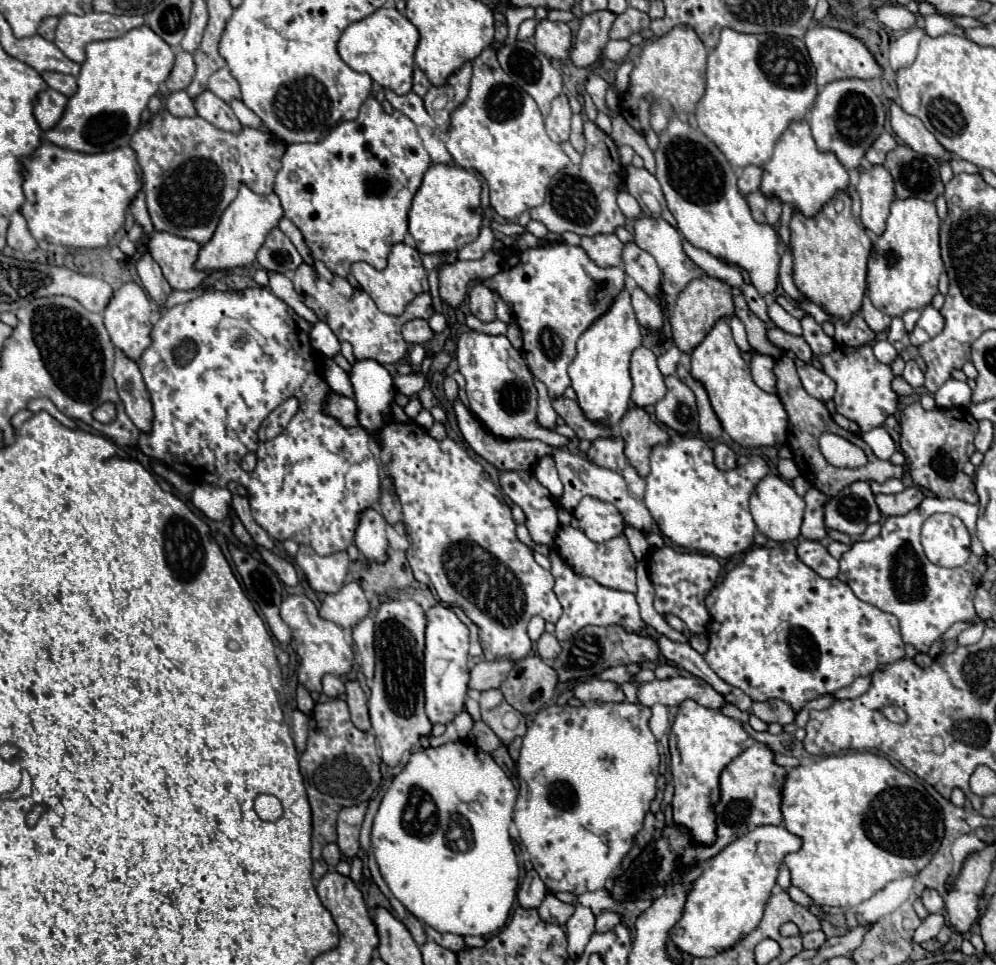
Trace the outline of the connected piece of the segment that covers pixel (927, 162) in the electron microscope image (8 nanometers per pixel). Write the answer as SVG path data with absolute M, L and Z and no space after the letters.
M898 145L888 153L884 167L890 171L896 183L896 197L908 199L918 197L924 201L936 201L944 193L944 183L940 181L938 163L928 155L920 155L906 145Z

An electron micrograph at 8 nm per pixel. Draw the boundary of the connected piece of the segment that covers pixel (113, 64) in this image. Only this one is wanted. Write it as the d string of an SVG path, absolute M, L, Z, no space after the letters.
M148 25L136 27L118 39L88 43L86 61L78 77L78 91L68 99L64 117L44 137L54 145L80 153L102 153L128 145L130 135L140 125L140 115L148 99L168 79L172 65L172 47Z

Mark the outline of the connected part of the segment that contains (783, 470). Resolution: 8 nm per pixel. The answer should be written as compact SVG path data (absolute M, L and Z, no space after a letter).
M780 459L780 463L778 463L778 473L780 473L784 479L788 479L788 481L792 481L792 479L796 479L796 477L800 475L800 471L798 471L798 467L794 465L792 459Z

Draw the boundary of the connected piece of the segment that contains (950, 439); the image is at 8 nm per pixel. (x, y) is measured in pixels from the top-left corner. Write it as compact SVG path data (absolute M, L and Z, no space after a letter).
M912 403L900 417L900 449L906 455L910 477L916 485L932 491L936 497L954 497L966 503L978 503L974 481L962 471L964 463L976 451L974 435L978 431L976 419L950 419L944 411L926 411L920 403Z

